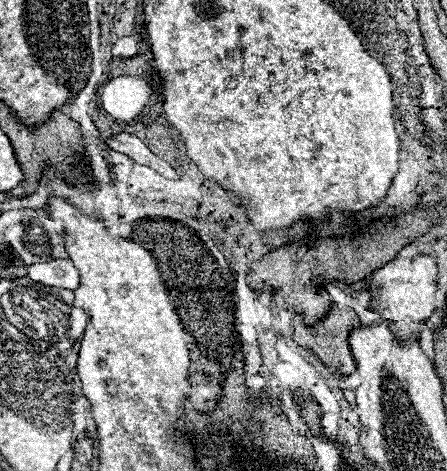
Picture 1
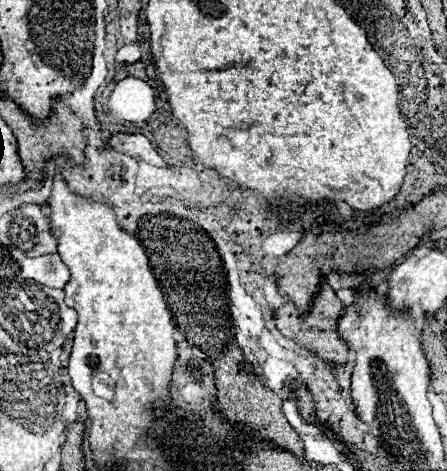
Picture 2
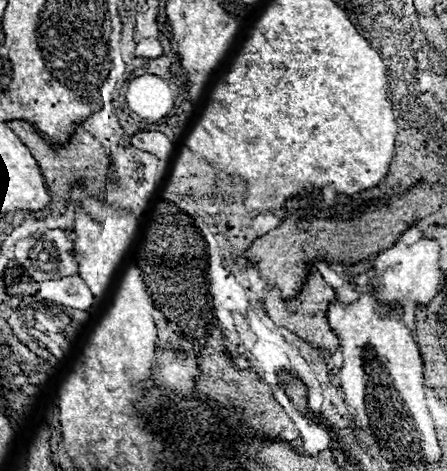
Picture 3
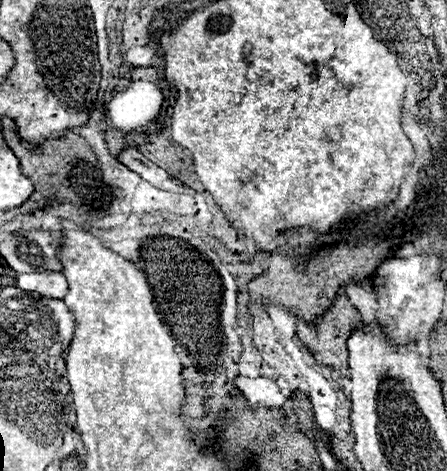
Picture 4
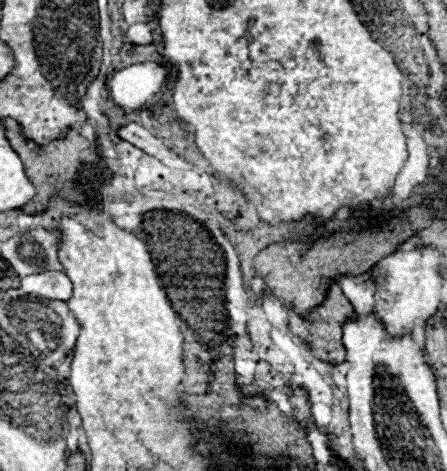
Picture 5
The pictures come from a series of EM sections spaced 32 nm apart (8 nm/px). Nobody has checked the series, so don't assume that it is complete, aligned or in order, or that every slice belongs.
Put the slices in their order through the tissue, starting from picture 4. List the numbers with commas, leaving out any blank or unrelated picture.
4, 5, 1, 3, 2

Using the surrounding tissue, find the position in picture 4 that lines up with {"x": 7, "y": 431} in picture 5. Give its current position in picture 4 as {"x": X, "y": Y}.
{"x": 3, "y": 428}

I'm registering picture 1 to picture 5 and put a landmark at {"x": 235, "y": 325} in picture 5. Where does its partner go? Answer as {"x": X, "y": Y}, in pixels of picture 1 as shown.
{"x": 243, "y": 340}

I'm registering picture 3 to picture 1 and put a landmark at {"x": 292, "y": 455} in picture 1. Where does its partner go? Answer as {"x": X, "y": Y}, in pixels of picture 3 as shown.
{"x": 280, "y": 440}

